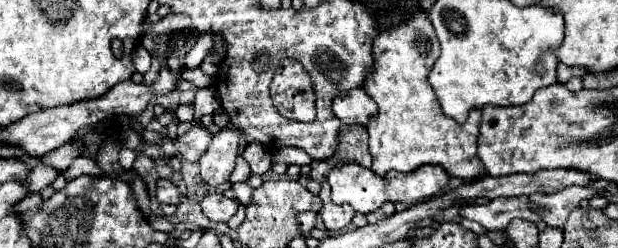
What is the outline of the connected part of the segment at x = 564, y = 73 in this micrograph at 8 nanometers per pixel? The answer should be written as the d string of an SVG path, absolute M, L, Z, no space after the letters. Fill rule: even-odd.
M559 65L559 81L561 83L567 83L571 77L583 77L587 75L585 69L579 69L579 67L567 67L567 65Z

